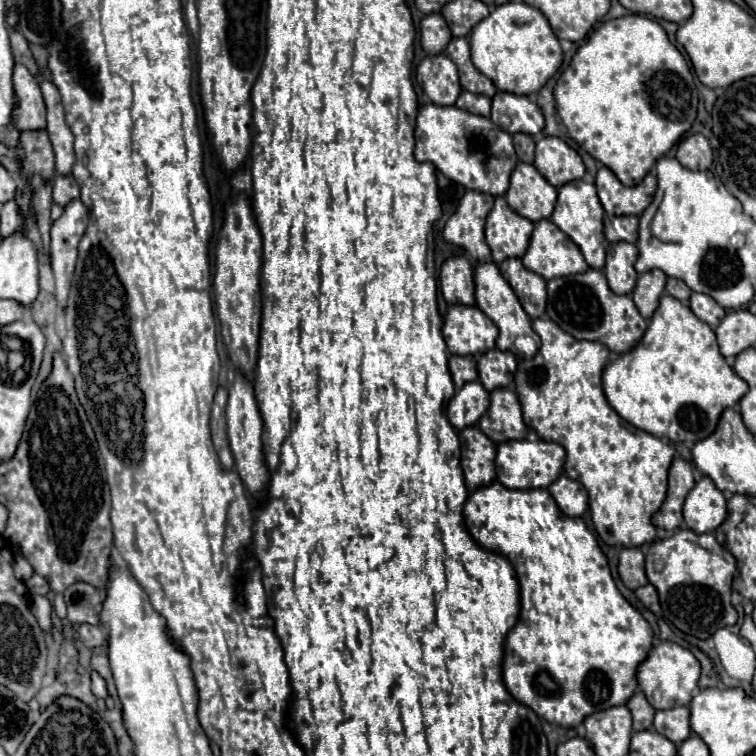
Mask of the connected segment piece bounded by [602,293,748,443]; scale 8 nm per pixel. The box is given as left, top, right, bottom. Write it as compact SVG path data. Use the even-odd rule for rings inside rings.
M664 293L660 305L654 311L644 337L616 361L610 361L602 373L604 395L616 413L632 423L634 427L648 431L656 437L668 437L670 441L700 441L708 437L726 407L732 407L748 391L744 379L740 379L734 369L724 361L714 331L700 321L688 305L680 303L672 295Z

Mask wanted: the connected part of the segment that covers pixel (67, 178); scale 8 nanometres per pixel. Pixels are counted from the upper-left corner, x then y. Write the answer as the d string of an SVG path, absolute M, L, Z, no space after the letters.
M54 175L54 203L58 205L66 205L68 201L76 199L80 195L80 185L76 183L76 179L72 175Z

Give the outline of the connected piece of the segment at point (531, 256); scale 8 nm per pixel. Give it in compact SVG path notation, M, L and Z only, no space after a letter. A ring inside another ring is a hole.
M550 219L534 223L530 247L522 257L524 267L536 271L546 281L560 275L584 273L588 269L580 249Z

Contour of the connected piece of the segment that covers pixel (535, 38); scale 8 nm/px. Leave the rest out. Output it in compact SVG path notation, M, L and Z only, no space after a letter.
M508 1L498 5L472 29L468 39L474 67L492 79L500 91L512 91L514 95L540 91L562 65L562 49L550 23L536 7L528 7L526 3Z

